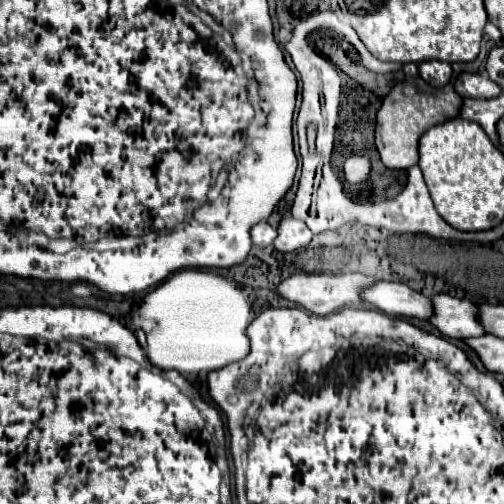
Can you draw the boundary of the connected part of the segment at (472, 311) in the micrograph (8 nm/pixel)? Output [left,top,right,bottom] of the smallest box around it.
[429,293,485,339]

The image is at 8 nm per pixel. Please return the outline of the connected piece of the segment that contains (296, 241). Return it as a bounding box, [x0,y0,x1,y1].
[273,215,313,253]

